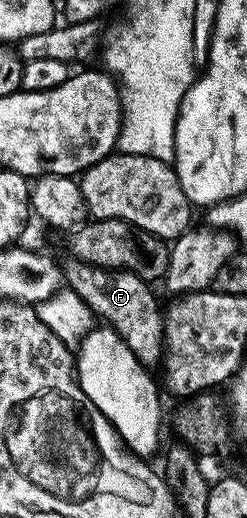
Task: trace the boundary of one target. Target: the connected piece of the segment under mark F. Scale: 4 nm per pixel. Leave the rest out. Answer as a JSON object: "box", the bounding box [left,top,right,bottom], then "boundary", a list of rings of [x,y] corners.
{"box":[66,261,164,365],"boundary":[[[72,261],[72,264],[66,267],[66,283],[71,290],[78,293],[78,297],[82,297],[82,301],[86,301],[86,305],[92,310],[93,315],[103,320],[107,326],[116,328],[116,331],[127,341],[129,349],[140,358],[141,363],[153,365],[152,363],[159,364],[163,360],[164,326],[159,318],[144,319],[152,307],[152,291],[148,288],[151,286],[146,280],[129,271],[101,269],[93,267],[90,263]]]}

